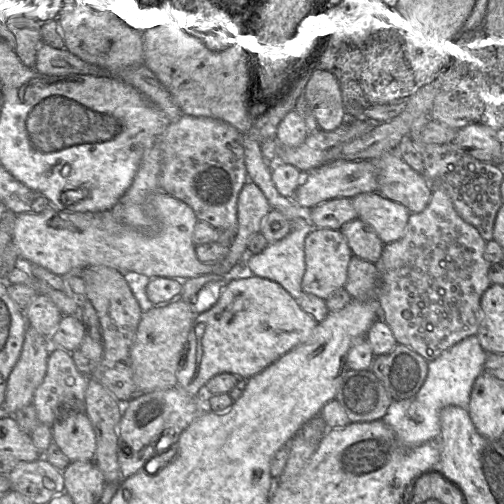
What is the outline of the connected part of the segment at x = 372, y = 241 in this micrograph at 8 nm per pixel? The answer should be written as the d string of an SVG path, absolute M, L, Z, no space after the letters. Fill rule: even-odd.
M356 218L345 223L340 231L354 256L376 264L382 255L384 243L371 225Z

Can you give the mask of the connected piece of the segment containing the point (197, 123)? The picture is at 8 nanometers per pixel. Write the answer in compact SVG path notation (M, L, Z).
M182 114L169 124L159 139L160 189L188 204L199 221L205 221L217 230L237 229L238 196L249 180L245 167L244 135L224 121Z

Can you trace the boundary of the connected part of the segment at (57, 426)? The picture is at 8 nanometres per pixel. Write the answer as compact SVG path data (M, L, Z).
M67 412L52 427L52 441L70 462L94 461L95 433L84 412Z

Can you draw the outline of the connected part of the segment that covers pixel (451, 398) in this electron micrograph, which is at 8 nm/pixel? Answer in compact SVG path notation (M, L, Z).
M476 335L454 344L428 363L427 377L415 396L393 401L382 418L405 448L414 448L425 442L439 439L441 433L440 412L446 406L467 408L476 378L483 373L487 353Z

